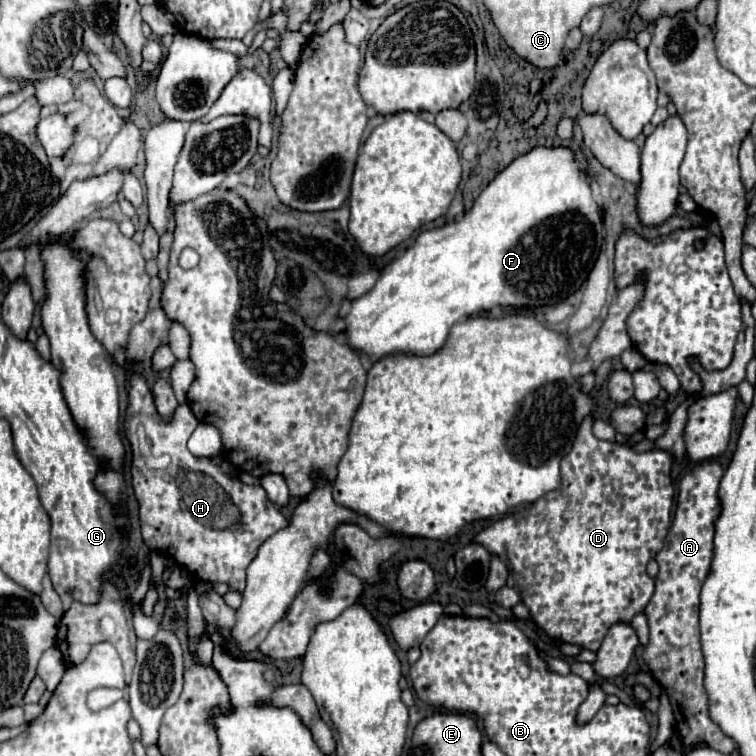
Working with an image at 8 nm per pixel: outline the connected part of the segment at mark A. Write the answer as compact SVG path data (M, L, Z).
M704 462L688 472L678 490L678 508L674 522L664 540L664 548L656 554L660 566L654 578L656 590L652 600L644 608L650 626L650 642L644 650L644 662L660 686L666 688L676 718L676 730L686 746L708 744L718 752L732 754L736 742L722 734L722 730L710 720L708 694L704 690L704 656L700 650L698 632L698 594L702 582L710 570L714 520L718 516L718 482L724 470L716 462Z

